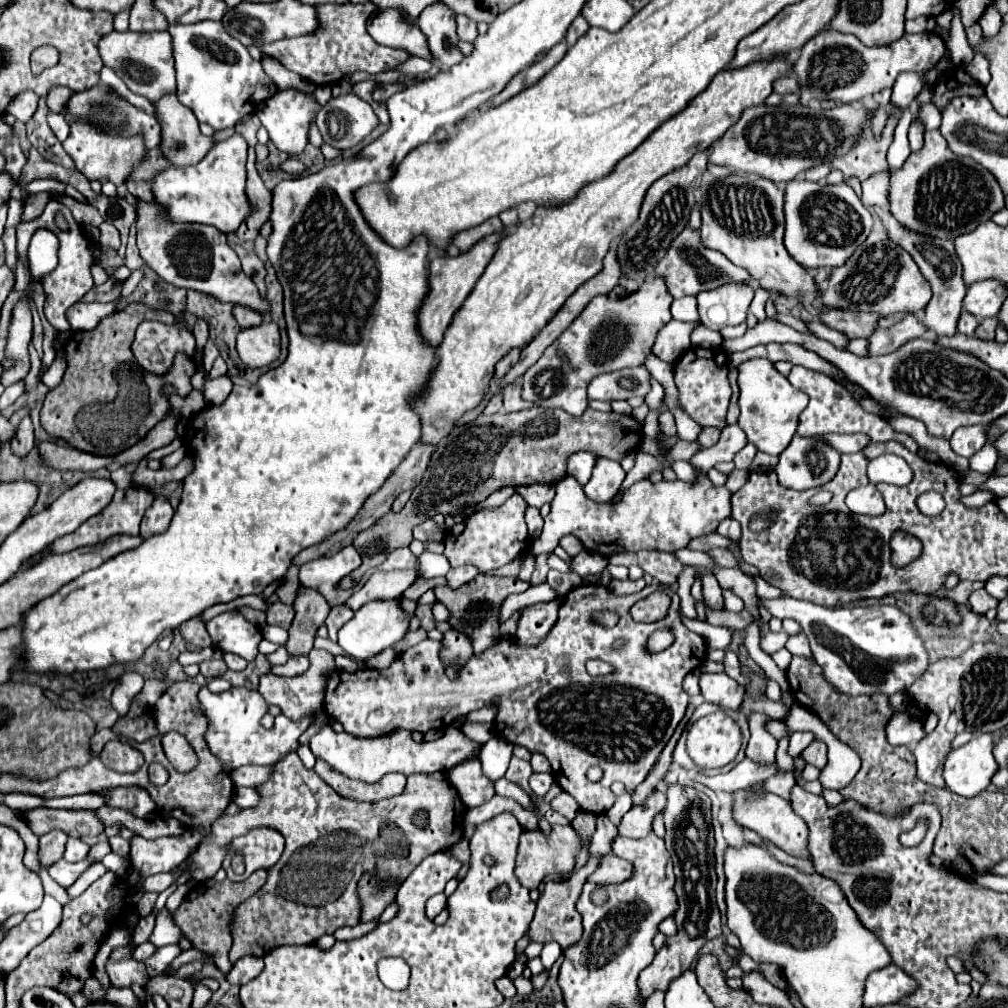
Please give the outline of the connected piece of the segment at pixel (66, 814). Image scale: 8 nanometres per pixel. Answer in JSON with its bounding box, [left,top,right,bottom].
[26,809,104,837]

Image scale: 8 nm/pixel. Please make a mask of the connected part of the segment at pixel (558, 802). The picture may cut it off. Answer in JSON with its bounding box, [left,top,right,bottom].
[552,791,580,819]

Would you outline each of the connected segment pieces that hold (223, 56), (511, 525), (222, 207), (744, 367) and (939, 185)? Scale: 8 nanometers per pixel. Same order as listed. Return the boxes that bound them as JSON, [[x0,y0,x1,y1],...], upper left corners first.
[[168,21,274,131],[444,495,530,575],[150,133,249,233],[738,358,808,457],[888,131,1004,239]]

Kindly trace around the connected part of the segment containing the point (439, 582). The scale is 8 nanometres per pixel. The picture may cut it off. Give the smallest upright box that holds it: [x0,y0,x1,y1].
[403,577,446,601]

